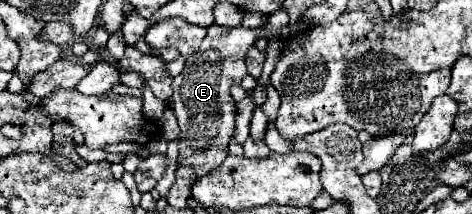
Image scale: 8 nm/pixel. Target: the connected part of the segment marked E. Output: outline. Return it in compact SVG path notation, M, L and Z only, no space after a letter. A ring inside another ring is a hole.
M213 23L211 27L207 27L207 35L199 51L193 55L193 61L185 61L183 71L177 77L173 77L171 101L177 123L181 127L179 165L193 167L195 177L211 173L227 157L227 145L235 129L235 115L237 115L229 87L241 83L241 79L245 77L247 73L245 55L259 37L263 37L261 27L257 29L241 27L241 31L233 31Z

